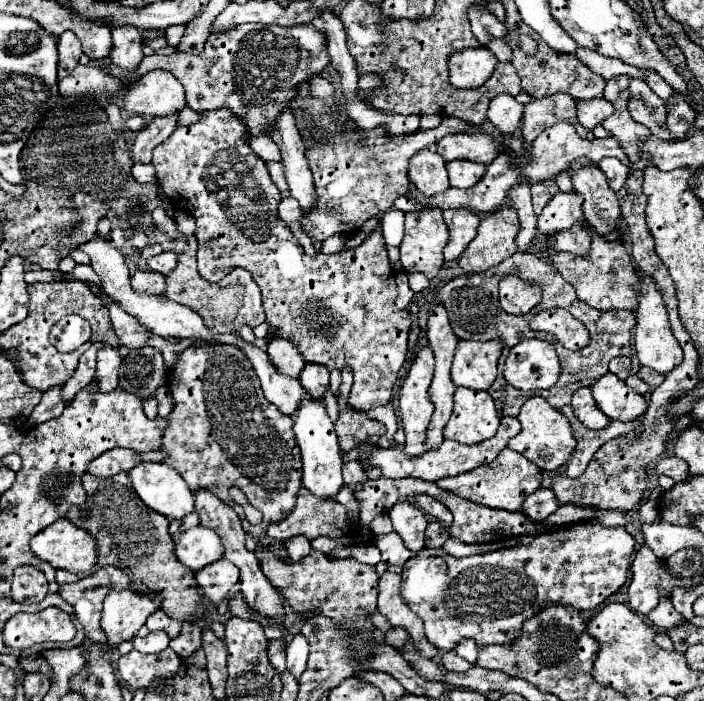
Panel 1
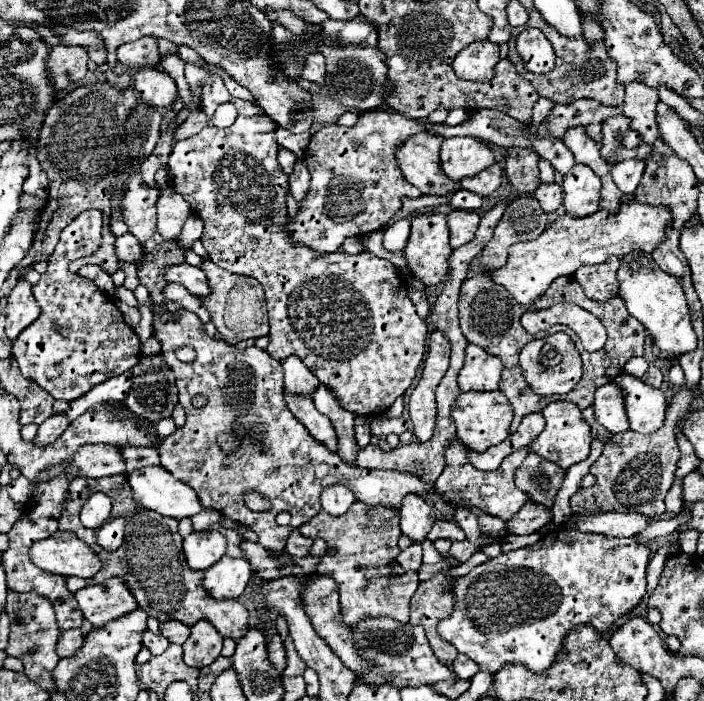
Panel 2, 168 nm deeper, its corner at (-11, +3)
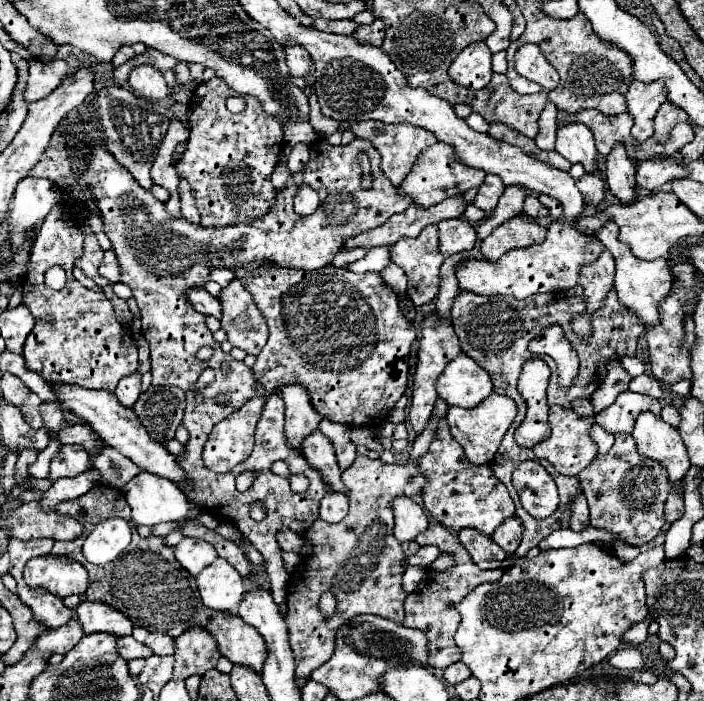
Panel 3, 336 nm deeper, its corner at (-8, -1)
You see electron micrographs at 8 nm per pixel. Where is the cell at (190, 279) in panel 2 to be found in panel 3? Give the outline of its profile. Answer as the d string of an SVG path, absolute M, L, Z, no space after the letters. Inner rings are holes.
M192 287L192 289L186 291L186 297L188 297L188 303L190 303L198 313L220 317L220 301L218 301L216 297L212 297L206 289L202 289L202 287Z

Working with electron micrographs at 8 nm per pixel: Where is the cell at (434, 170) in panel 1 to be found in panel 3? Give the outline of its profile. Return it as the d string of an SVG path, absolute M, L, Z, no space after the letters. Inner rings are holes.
M354 121L354 123L342 123L342 129L346 125L352 127L354 135L372 141L372 145L378 147L378 151L382 155L380 169L392 181L394 187L400 187L402 185L402 181L406 179L406 175L412 171L412 167L414 167L420 151L424 151L426 147L430 147L430 145L434 145L438 141L430 131L426 131L422 127L416 127L416 125L408 125L408 123L386 125L386 123L380 123L380 121Z

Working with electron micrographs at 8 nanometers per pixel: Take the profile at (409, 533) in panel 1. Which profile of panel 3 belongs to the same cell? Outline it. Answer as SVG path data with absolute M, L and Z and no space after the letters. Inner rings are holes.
M398 497L394 501L394 523L394 537L404 543L414 541L422 531L426 531L428 517L416 501L408 497Z

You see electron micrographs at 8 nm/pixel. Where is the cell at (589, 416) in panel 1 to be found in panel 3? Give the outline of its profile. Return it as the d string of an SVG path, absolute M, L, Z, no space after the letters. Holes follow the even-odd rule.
M624 391L616 397L616 401L606 407L604 411L594 415L594 421L608 433L630 433L636 421L636 415L640 411L652 409L656 415L660 415L660 403L654 397L640 395L634 391Z

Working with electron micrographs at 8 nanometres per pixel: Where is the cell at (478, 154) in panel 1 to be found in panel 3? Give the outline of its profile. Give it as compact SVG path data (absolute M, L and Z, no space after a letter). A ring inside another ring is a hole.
M436 143L432 147L426 147L420 153L420 159L416 159L416 165L412 167L408 177L404 179L404 183L400 187L400 193L406 193L408 197L412 197L412 201L416 205L428 207L428 205L440 203L446 197L460 195L460 193L464 193L472 187L480 187L480 183L484 183L484 177L486 177L484 171L460 163L456 159L454 147L450 147L448 143Z

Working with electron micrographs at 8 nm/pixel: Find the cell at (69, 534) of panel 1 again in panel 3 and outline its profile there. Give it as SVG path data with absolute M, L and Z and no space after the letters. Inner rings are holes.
M40 555L40 557L34 557L26 563L24 567L24 581L28 583L28 587L36 589L36 587L44 587L46 591L52 591L54 595L58 597L66 597L66 595L72 595L72 593L78 593L82 595L88 587L88 571L72 557L68 555Z

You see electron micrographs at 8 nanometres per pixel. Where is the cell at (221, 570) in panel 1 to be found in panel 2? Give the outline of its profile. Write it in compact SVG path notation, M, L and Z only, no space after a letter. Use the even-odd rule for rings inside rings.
M223 557L203 575L203 587L213 599L237 599L251 579L251 567L245 559Z

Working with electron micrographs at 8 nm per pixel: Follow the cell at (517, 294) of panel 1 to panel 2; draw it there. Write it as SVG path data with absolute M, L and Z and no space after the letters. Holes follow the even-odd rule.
M639 201L623 203L615 215L603 209L587 217L561 215L537 239L515 243L509 249L505 267L489 271L489 275L495 283L503 285L517 299L517 303L533 305L533 301L539 299L557 277L573 275L583 265L599 265L609 255L623 257L633 249L653 253L665 241L665 229L671 223L673 217L667 207L643 205Z

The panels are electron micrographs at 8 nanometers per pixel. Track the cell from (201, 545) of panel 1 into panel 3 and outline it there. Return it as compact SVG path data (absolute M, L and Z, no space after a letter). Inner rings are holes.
M184 537L176 545L176 559L180 561L182 567L188 569L190 575L202 573L210 563L214 563L218 557L216 549L204 541L204 539L194 539L194 537Z

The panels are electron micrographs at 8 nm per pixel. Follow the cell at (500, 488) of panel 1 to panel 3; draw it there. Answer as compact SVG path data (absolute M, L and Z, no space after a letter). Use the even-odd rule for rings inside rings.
M440 423L440 431L432 441L432 447L424 457L420 457L420 469L428 477L428 485L422 491L424 507L436 517L444 527L464 529L472 527L480 533L494 533L508 517L514 515L514 501L506 485L492 473L488 465L472 465L464 455L462 445L452 439L448 423Z

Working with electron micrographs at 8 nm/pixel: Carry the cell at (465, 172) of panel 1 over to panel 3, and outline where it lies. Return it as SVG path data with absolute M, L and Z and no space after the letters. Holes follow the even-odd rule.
M486 175L484 183L478 187L478 193L476 193L476 199L474 199L474 205L486 213L490 213L496 203L498 203L498 197L502 195L504 191L504 183L498 175Z

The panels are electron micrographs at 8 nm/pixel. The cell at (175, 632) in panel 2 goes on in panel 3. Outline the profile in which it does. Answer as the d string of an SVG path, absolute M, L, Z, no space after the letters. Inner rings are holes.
M150 633L144 641L156 655L172 655L176 651L176 643L170 635L164 633Z

